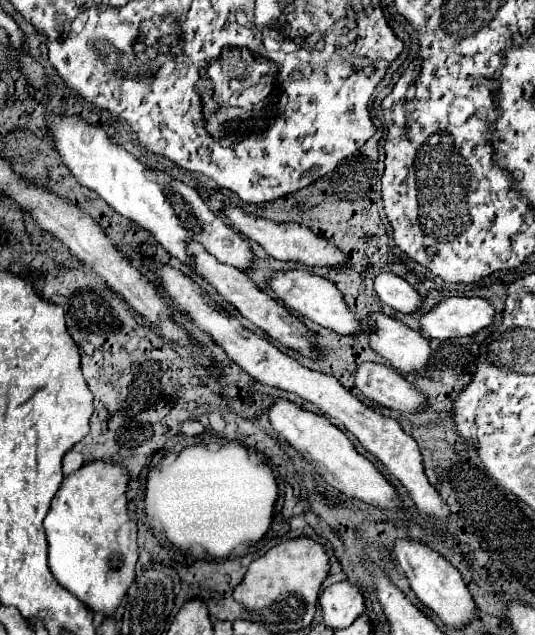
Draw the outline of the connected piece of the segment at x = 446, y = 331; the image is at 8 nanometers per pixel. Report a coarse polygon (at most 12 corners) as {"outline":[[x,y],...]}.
{"outline":[[448,297],[422,315],[430,339],[470,337],[490,327],[480,297]]}

